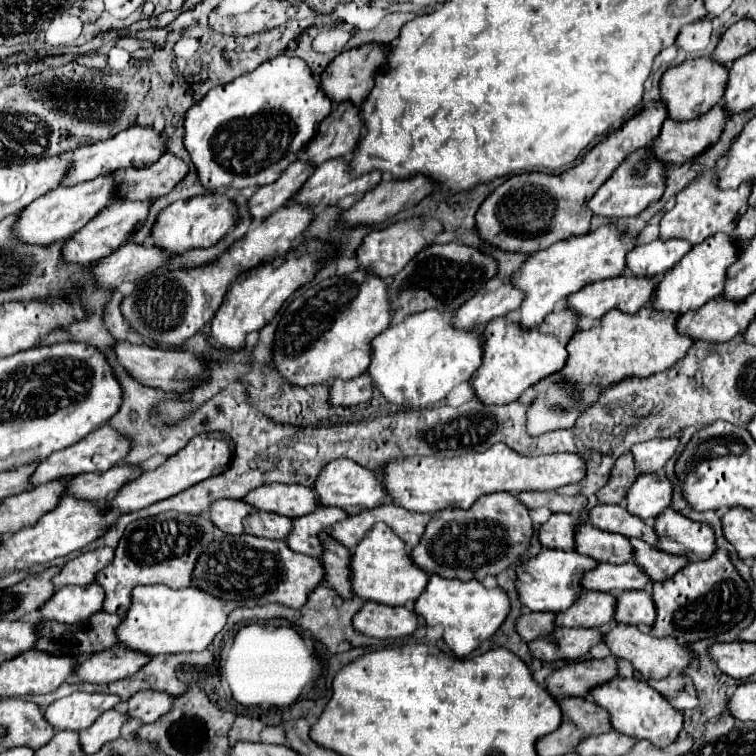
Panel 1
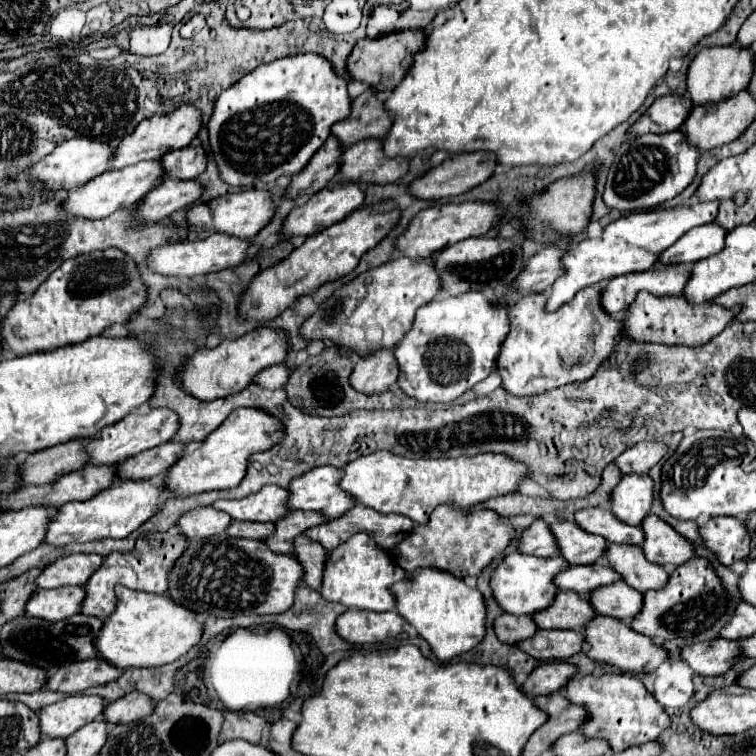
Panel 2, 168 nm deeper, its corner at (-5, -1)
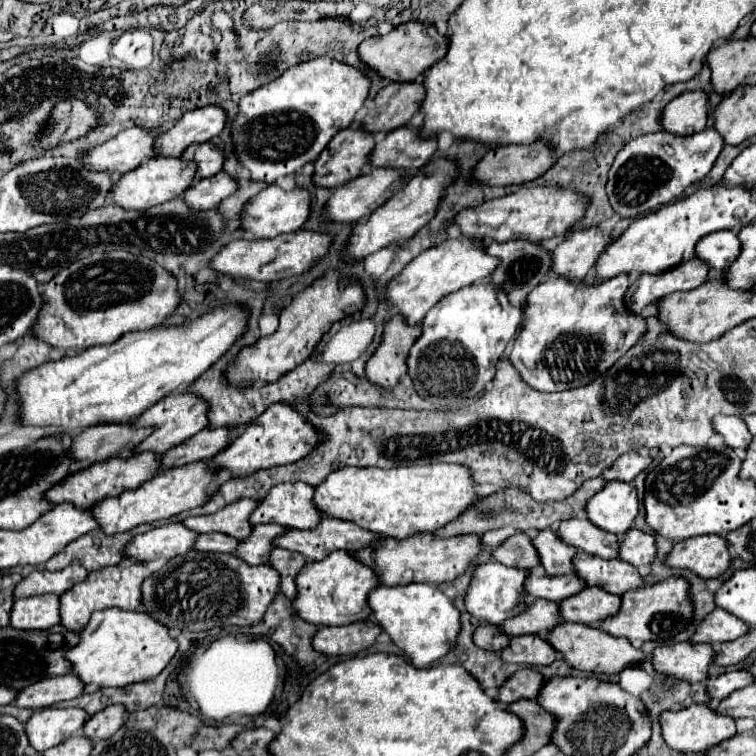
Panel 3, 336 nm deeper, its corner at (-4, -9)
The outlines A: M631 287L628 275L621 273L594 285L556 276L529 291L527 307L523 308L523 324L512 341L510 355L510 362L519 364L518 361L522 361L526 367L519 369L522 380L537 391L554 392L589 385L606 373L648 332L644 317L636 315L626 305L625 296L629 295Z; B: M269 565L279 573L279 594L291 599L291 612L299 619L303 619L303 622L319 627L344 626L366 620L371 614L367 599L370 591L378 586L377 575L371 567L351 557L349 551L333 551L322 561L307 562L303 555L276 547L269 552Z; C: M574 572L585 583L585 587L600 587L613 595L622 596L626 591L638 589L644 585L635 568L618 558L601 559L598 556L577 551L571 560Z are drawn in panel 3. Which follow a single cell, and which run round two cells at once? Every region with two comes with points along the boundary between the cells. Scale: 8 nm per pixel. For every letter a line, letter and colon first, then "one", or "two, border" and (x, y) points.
A: one
B: two, border (307, 562), (294, 576), (296, 590), (292, 600)
C: one

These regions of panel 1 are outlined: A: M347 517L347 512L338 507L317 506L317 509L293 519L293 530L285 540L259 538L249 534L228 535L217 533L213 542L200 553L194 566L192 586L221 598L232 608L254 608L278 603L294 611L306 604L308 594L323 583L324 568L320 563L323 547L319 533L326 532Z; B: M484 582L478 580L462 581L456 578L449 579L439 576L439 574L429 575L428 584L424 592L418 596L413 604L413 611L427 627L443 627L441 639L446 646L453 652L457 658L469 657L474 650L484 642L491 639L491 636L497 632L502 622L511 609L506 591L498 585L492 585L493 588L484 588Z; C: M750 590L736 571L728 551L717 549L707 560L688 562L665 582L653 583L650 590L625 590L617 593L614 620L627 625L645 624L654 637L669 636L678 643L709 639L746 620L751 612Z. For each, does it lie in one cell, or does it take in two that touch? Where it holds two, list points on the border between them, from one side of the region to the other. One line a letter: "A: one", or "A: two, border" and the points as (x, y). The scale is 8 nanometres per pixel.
A: two, border (285, 540), (285, 543), (293, 551), (305, 553), (318, 559)
B: one
C: two, border (650, 590), (655, 608), (655, 617), (651, 627)

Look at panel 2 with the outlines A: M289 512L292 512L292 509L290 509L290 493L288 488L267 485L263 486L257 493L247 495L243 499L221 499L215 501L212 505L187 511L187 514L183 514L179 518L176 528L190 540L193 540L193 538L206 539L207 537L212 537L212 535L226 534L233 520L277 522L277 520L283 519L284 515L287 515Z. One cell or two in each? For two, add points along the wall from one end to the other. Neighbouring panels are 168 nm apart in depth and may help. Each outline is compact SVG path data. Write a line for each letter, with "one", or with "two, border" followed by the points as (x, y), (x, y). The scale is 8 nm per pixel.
A: two, border (211, 506), (225, 510), (234, 519)

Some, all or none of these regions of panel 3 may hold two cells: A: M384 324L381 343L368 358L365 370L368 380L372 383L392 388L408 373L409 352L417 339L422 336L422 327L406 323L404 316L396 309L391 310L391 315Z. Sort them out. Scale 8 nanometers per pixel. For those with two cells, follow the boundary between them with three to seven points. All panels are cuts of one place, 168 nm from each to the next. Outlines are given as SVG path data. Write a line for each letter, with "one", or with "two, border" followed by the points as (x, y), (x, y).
A: one

